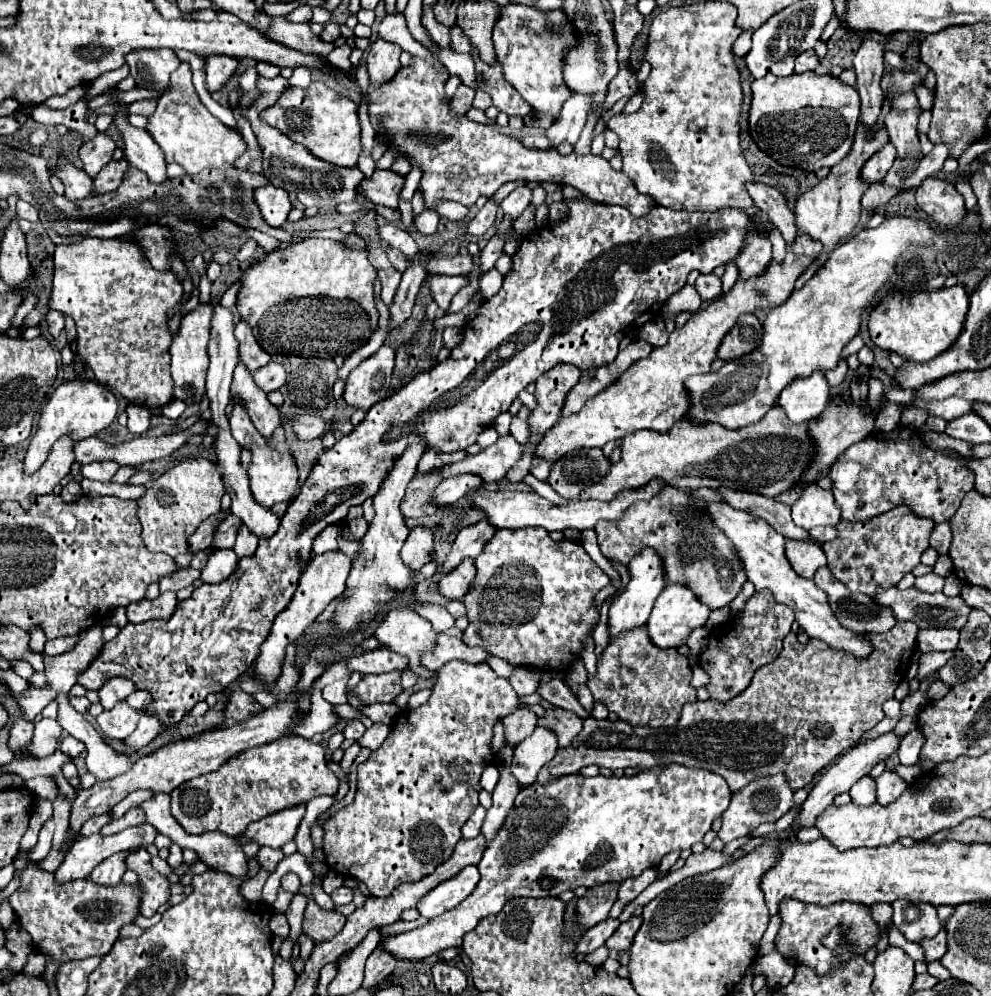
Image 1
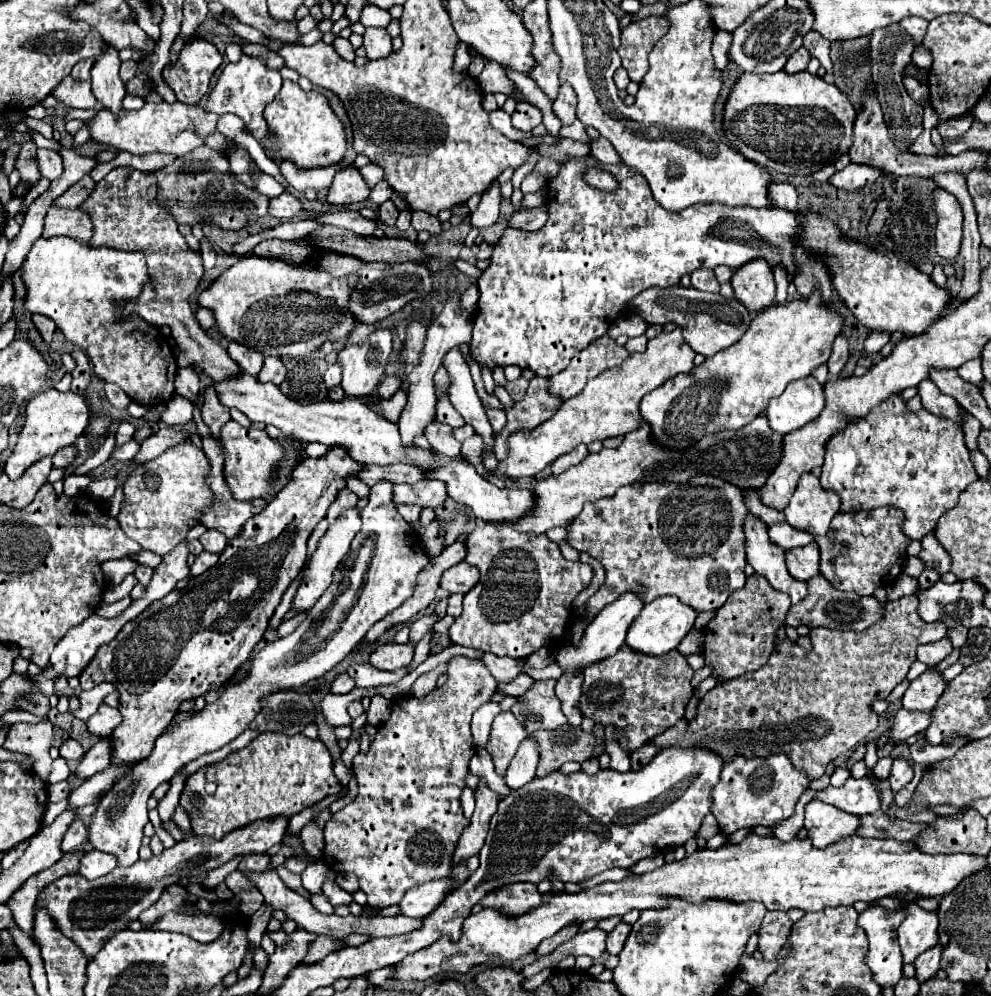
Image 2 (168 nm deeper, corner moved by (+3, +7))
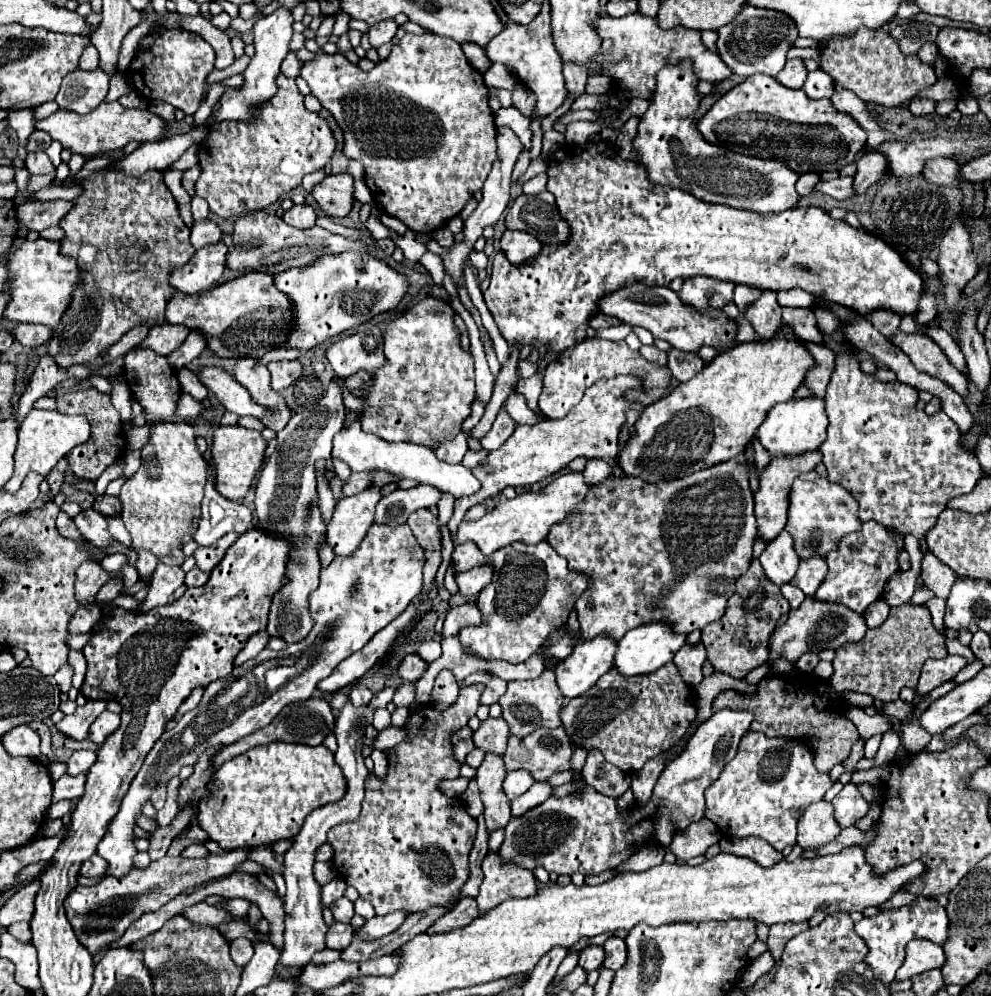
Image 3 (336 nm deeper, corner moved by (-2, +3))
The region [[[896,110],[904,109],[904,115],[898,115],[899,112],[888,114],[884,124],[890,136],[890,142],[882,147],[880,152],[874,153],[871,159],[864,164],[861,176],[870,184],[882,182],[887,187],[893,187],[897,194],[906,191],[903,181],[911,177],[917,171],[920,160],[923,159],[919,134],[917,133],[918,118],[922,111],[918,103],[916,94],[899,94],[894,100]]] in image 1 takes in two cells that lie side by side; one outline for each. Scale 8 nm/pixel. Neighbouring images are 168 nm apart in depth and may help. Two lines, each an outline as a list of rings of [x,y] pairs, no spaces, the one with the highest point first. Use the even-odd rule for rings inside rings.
[[[899,94],[894,100],[894,106],[898,111],[904,109],[904,115],[898,115],[899,112],[888,114],[884,124],[890,142],[896,147],[897,156],[881,182],[887,187],[893,187],[899,194],[906,191],[903,181],[917,171],[923,159],[917,133],[918,118],[922,111],[916,94]]]
[[[891,142],[887,143],[880,152],[874,153],[872,158],[864,164],[861,176],[870,184],[881,182],[889,169],[892,168],[892,164],[895,163],[896,156],[896,147]]]

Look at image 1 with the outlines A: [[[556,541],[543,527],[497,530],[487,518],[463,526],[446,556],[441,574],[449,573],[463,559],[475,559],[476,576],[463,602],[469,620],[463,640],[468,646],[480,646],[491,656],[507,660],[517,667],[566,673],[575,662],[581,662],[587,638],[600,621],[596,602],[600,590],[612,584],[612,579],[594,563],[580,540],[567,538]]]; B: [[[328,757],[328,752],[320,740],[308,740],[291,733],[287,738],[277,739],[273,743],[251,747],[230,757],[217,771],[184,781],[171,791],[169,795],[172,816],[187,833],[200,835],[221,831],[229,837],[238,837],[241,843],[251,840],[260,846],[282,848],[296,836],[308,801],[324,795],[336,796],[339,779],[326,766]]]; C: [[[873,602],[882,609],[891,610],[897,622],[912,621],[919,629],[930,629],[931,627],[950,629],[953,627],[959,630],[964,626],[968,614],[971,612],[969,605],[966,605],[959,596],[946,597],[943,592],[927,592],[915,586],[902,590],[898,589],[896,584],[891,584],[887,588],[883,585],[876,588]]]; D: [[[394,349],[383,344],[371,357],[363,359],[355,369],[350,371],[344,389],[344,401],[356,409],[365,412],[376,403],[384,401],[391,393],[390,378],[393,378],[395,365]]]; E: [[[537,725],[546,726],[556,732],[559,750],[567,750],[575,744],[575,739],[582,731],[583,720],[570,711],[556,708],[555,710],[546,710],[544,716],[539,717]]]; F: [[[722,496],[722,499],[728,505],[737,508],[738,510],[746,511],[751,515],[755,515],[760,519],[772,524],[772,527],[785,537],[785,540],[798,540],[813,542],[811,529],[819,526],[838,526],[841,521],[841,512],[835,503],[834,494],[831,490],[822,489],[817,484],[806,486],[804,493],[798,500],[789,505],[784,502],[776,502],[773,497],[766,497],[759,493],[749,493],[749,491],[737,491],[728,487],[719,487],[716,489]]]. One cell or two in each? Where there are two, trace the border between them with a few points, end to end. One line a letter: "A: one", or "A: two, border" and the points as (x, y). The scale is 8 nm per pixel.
A: two, border (496, 529), (495, 533), (475, 558)
B: two, border (306, 803), (300, 802), (258, 818), (238, 837)
C: one
D: one
E: one
F: two, border (790, 507), (791, 519), (809, 532)

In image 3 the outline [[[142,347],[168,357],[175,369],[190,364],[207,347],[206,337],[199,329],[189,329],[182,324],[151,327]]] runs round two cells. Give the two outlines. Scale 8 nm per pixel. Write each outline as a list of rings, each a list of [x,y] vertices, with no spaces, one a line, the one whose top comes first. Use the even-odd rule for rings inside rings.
[[[182,324],[151,327],[150,333],[146,336],[146,340],[142,341],[141,346],[167,357],[182,346],[188,333],[190,329]]]
[[[190,329],[190,333],[188,333],[188,337],[186,337],[182,346],[167,356],[168,362],[171,362],[171,366],[175,369],[181,369],[200,356],[200,353],[206,347],[206,337],[202,331],[199,331],[199,329]]]

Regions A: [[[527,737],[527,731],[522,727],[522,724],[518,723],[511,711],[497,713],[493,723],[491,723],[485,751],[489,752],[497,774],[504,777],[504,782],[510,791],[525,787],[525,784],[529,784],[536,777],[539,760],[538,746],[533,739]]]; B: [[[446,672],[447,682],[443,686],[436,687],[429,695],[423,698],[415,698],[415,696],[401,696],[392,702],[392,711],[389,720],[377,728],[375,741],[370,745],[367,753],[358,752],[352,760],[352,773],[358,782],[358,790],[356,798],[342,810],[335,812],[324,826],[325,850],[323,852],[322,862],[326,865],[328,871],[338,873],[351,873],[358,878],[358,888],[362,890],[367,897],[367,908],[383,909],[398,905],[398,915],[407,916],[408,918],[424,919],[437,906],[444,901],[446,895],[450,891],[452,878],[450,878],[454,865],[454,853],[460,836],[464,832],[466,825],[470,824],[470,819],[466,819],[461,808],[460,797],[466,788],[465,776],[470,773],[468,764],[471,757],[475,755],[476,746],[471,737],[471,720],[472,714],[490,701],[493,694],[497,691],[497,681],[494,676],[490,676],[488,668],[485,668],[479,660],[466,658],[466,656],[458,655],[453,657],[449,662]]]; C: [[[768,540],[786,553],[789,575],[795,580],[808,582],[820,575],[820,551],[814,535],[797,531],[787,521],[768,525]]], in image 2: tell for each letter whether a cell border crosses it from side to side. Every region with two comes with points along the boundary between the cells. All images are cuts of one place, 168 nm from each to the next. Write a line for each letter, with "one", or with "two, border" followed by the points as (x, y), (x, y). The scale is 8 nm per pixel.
A: two, border (527, 738), (516, 749), (515, 754), (504, 770), (504, 776)
B: two, border (449, 877), (431, 879), (428, 882), (411, 887), (402, 896), (398, 904)
C: two, border (813, 541), (799, 547), (785, 552)

